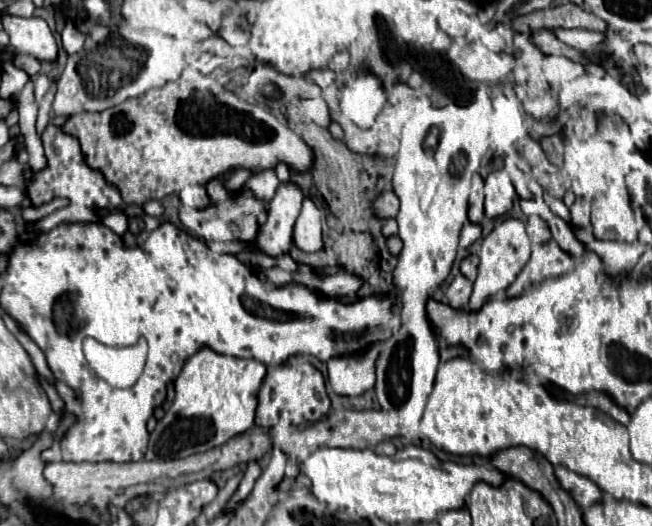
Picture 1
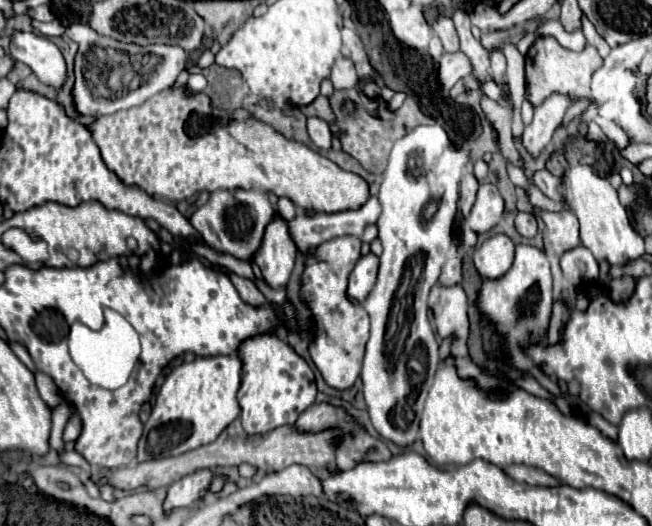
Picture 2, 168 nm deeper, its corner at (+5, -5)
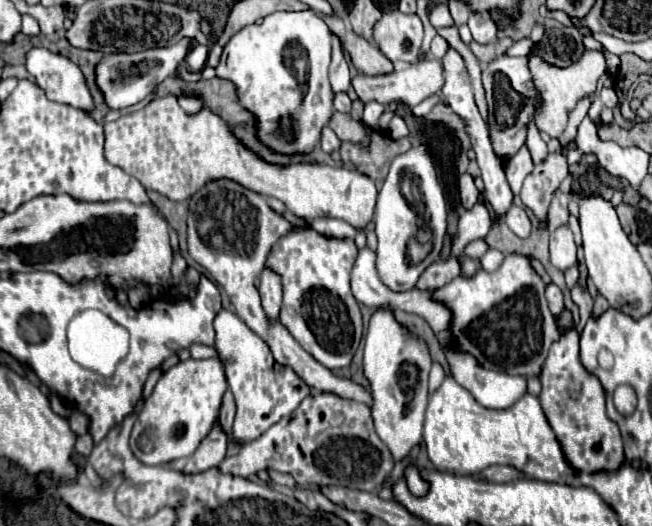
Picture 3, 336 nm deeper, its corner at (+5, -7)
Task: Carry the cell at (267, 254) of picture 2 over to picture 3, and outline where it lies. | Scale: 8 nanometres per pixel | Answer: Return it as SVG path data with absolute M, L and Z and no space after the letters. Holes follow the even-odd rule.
M264 268L258 290L260 290L262 306L266 314L272 320L276 320L280 314L280 306L282 306L282 278L278 276L278 272L274 272L272 268Z

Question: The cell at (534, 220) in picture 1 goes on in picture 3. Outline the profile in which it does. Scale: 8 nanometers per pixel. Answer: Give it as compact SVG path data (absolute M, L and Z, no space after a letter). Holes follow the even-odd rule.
M512 204L504 216L504 221L518 238L528 238L532 234L532 224L524 208Z

